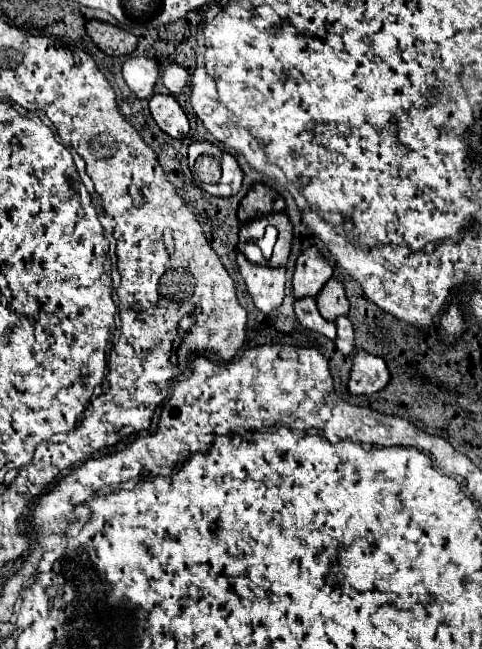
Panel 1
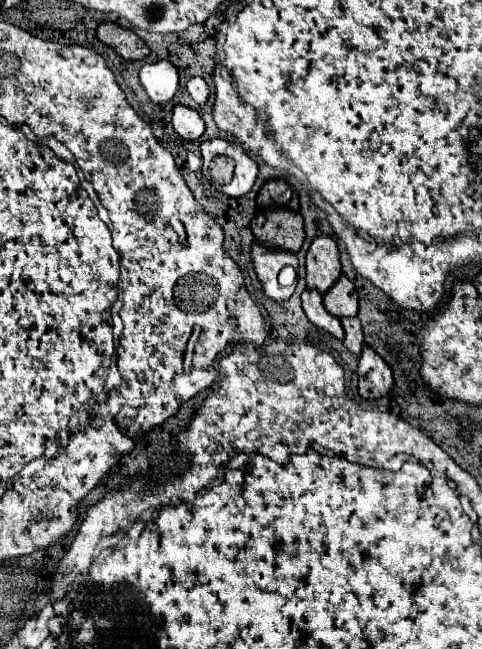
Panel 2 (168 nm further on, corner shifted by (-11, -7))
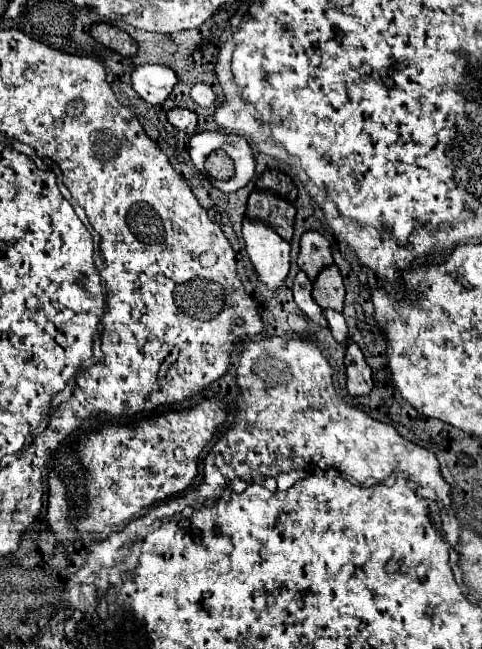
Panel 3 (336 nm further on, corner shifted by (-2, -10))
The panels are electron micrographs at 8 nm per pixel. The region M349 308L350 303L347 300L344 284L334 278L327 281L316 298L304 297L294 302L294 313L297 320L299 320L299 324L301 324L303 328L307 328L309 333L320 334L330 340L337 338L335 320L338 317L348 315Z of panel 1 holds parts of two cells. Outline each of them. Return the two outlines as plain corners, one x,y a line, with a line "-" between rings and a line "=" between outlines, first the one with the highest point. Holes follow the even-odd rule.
334,278
329,279
315,298
317,310
323,319
335,322
338,317
349,313
350,303
347,300
344,284
=
304,297
295,300
294,313
303,328
307,328
309,333
320,334
327,339
337,338
337,328
334,322
329,322
319,314
315,298

